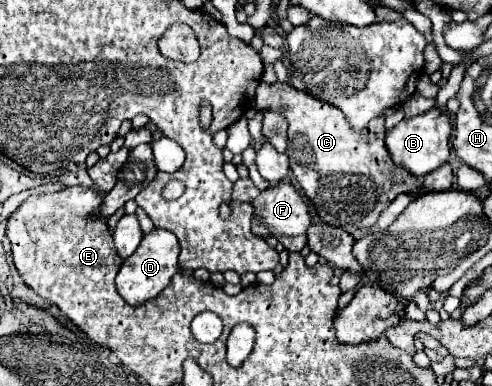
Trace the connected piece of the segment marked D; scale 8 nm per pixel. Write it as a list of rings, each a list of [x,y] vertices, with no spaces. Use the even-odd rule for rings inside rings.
[[[154,228],[152,232],[144,234],[144,238],[142,238],[140,246],[136,248],[136,252],[122,262],[122,268],[116,276],[118,292],[132,306],[144,304],[152,296],[160,294],[170,284],[172,276],[178,272],[178,254],[180,254],[180,246],[178,246],[176,236],[170,230]]]

